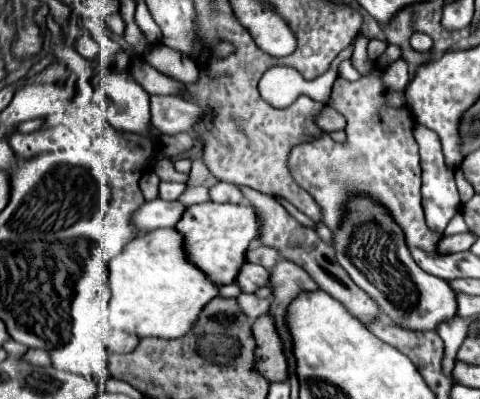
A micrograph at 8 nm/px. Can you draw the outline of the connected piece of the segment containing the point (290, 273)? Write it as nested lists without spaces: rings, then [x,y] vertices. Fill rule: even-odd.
[[[280,259],[274,269],[270,271],[270,281],[268,281],[270,289],[272,289],[272,303],[270,303],[270,317],[274,317],[274,325],[276,331],[284,343],[284,353],[292,355],[292,343],[290,343],[290,335],[286,333],[286,325],[284,325],[284,313],[288,303],[300,293],[300,291],[312,291],[318,289],[318,285],[312,281],[312,277],[300,269],[298,265]]]

